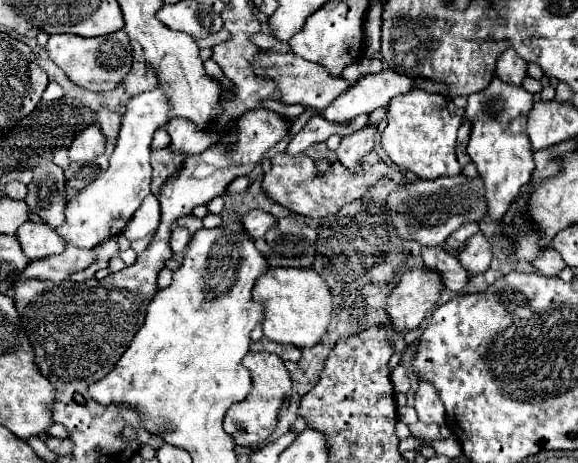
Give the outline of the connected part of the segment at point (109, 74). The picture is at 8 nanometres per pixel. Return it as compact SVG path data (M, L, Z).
M123 29L111 35L91 37L91 39L77 35L49 35L45 49L51 61L59 65L75 85L81 85L94 92L107 92L116 88L129 73L133 59L131 43Z

